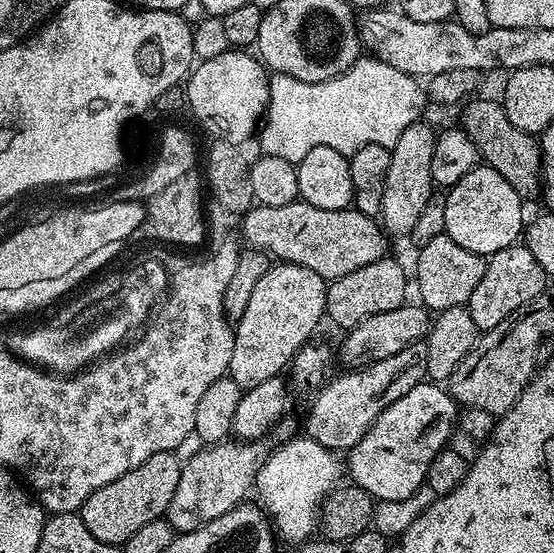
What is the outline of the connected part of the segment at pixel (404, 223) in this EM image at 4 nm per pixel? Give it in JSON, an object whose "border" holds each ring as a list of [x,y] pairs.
{"border":[[[420,119],[407,127],[403,131],[403,135],[399,135],[399,143],[395,143],[391,150],[391,167],[387,167],[387,187],[383,187],[383,207],[379,221],[386,234],[392,235],[394,238],[396,238],[395,236],[408,238],[412,234],[419,215],[423,213],[423,207],[426,207],[428,199],[435,190],[431,175],[431,155],[435,152],[437,133],[435,129],[424,123],[425,121]]]}

